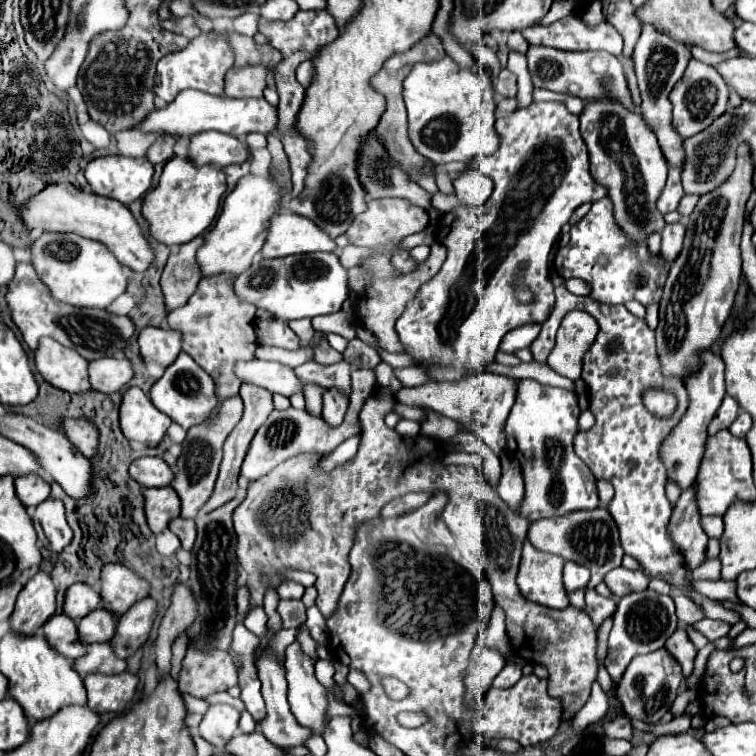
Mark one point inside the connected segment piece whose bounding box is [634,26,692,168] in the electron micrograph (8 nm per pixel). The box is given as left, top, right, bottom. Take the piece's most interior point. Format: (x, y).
(660, 62)

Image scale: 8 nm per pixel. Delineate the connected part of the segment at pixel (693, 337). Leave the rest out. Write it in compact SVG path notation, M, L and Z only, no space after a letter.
M748 144L736 150L734 172L712 192L704 194L686 220L686 238L682 254L670 266L662 298L660 298L660 324L656 328L656 344L666 376L684 378L688 370L698 366L698 352L712 348L722 332L736 290L742 276L740 236L746 216L746 200L752 192L752 154Z

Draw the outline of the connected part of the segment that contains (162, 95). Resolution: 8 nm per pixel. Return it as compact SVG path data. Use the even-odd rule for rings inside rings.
M220 30L202 32L200 36L192 38L184 50L172 52L158 62L154 94L162 102L172 102L176 98L176 94L186 88L194 88L194 90L202 90L202 92L220 96L220 94L224 94L224 74L232 66L234 66L234 52L232 52L230 44L226 42L226 34Z

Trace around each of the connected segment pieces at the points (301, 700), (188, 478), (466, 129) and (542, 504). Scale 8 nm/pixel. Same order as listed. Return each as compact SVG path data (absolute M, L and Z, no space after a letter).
M292 642L286 648L284 668L292 714L300 726L322 736L328 728L328 696L324 686L314 676L314 662L302 652L298 642Z
M230 396L216 408L216 412L206 422L196 424L188 430L188 436L182 446L182 454L176 460L178 472L174 474L174 480L172 480L172 488L178 492L182 500L182 512L180 512L182 518L194 518L198 510L202 508L202 504L210 498L216 476L218 476L220 460L222 460L222 444L228 438L228 434L234 430L234 426L240 422L242 412L244 412L242 398Z
M450 56L430 64L416 64L404 80L402 98L408 110L408 138L416 152L434 164L474 160L478 156L492 154L498 148L498 134L494 134L494 84L490 76L482 74L480 70L464 70Z
M520 380L518 382L518 394L516 404L512 406L512 412L506 420L504 434L506 434L506 446L508 452L518 458L524 474L524 498L520 502L518 514L530 522L550 516L562 516L574 510L594 510L598 506L598 490L596 490L596 478L590 472L590 468L576 456L574 452L574 436L578 434L578 396L570 390L562 388L550 388L536 380Z

